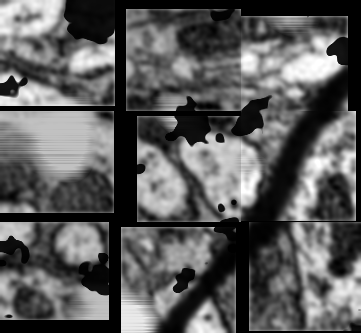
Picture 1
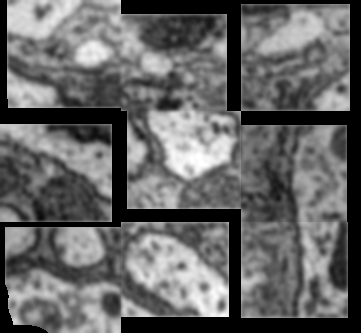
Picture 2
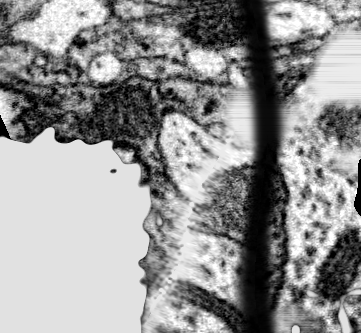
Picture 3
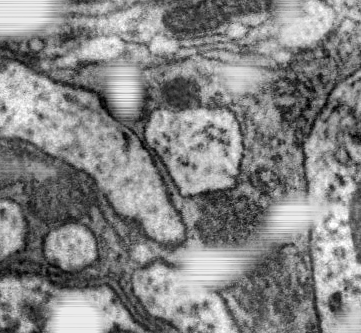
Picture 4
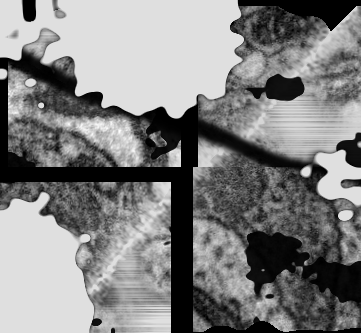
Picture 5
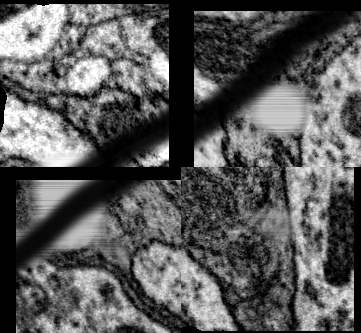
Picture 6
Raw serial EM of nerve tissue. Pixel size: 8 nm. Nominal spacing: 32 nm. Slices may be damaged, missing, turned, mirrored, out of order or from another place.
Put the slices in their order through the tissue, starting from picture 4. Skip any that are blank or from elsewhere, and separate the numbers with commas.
4, 1, 6, 2, 5, 3

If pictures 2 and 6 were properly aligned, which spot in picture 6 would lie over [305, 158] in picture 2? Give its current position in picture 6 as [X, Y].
[314, 130]

